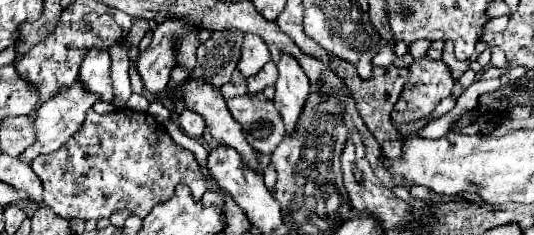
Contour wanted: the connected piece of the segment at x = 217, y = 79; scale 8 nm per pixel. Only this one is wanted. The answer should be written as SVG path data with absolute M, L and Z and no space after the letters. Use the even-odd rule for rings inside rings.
M241 30L213 32L211 40L197 48L197 66L193 80L207 80L215 88L221 88L231 80L231 72L239 62L239 46L243 40Z

